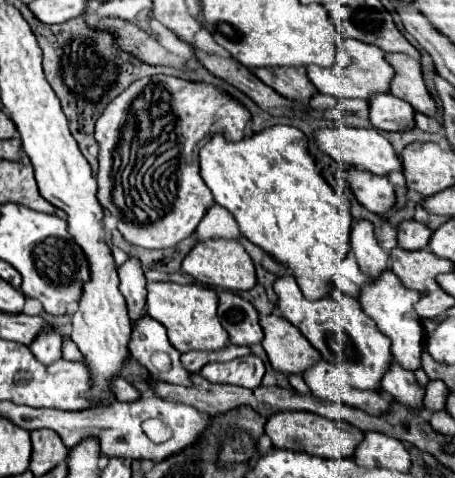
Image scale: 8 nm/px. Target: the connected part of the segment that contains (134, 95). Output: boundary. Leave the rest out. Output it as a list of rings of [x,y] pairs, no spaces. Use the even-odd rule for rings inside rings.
[[[146,76],[130,84],[112,100],[96,120],[96,140],[100,144],[98,200],[118,216],[122,236],[142,248],[172,248],[188,238],[200,224],[204,212],[214,204],[212,192],[200,176],[198,152],[214,132],[224,132],[228,140],[240,140],[250,120],[248,108],[214,84],[192,82],[178,76]]]

